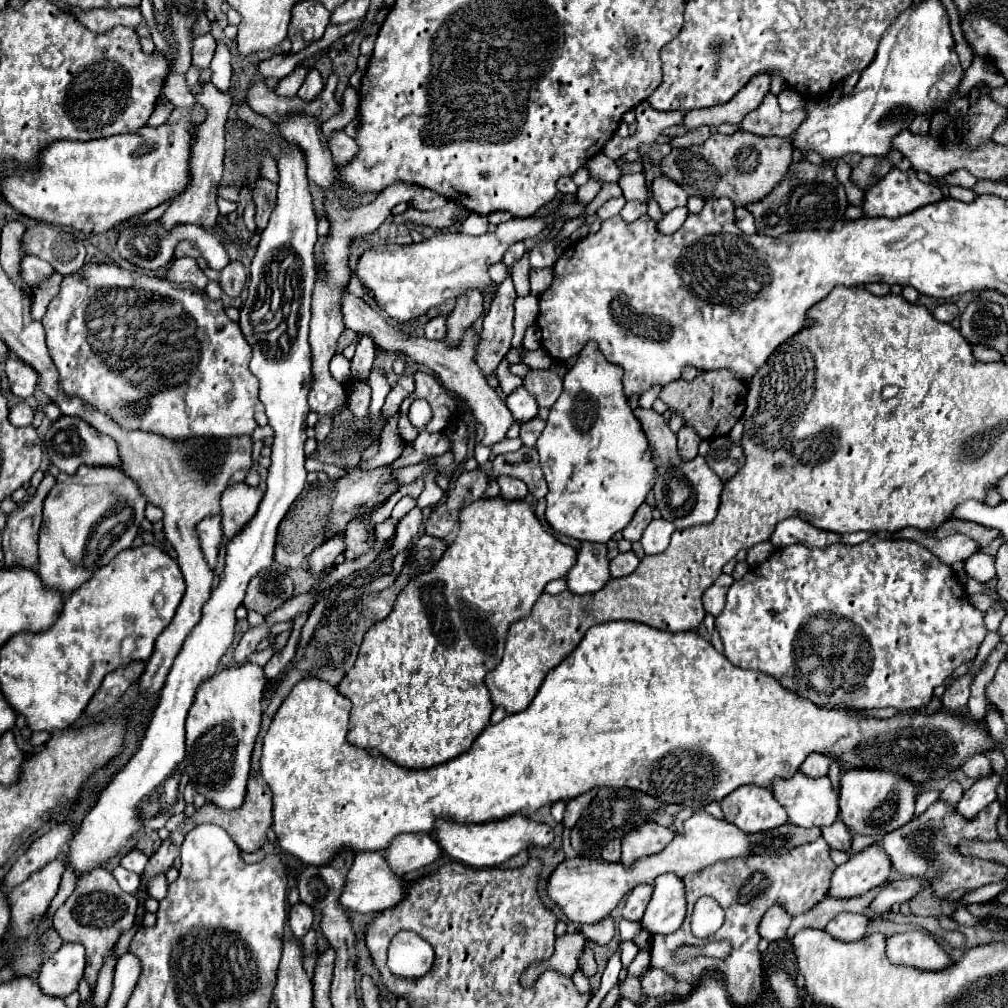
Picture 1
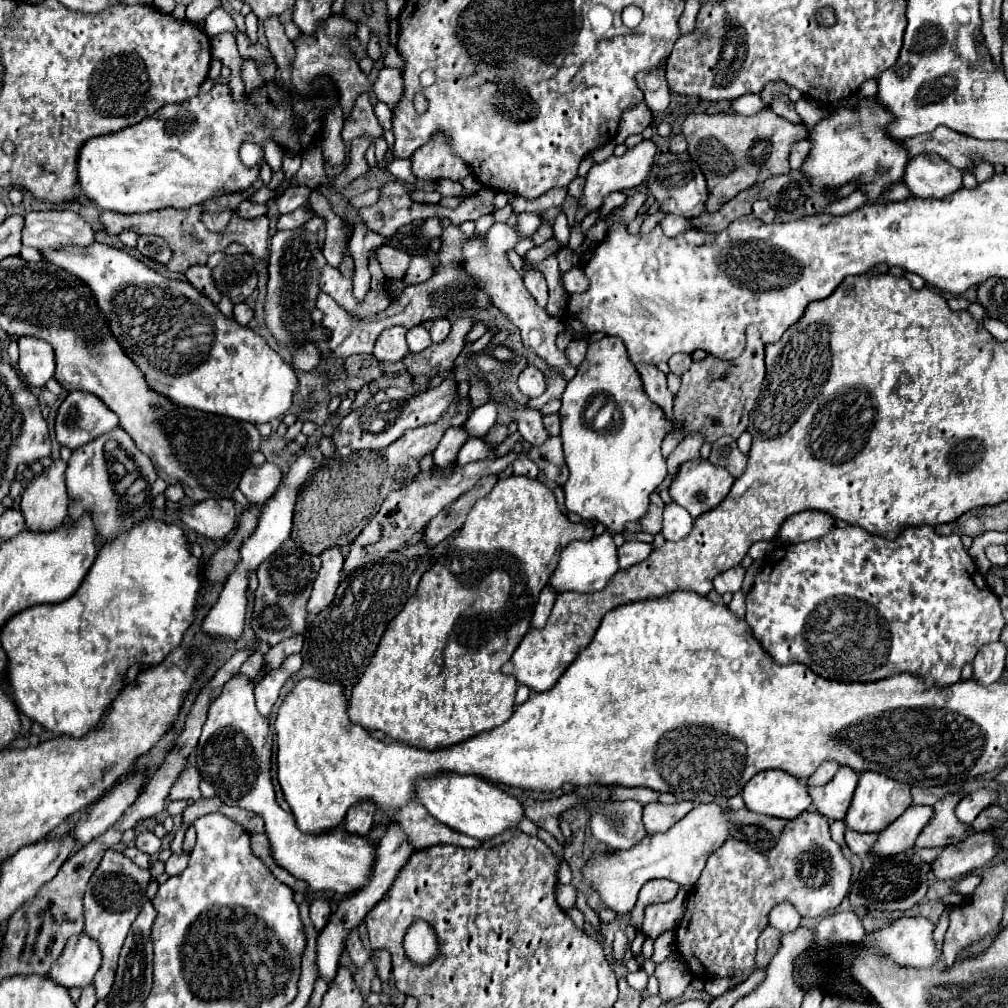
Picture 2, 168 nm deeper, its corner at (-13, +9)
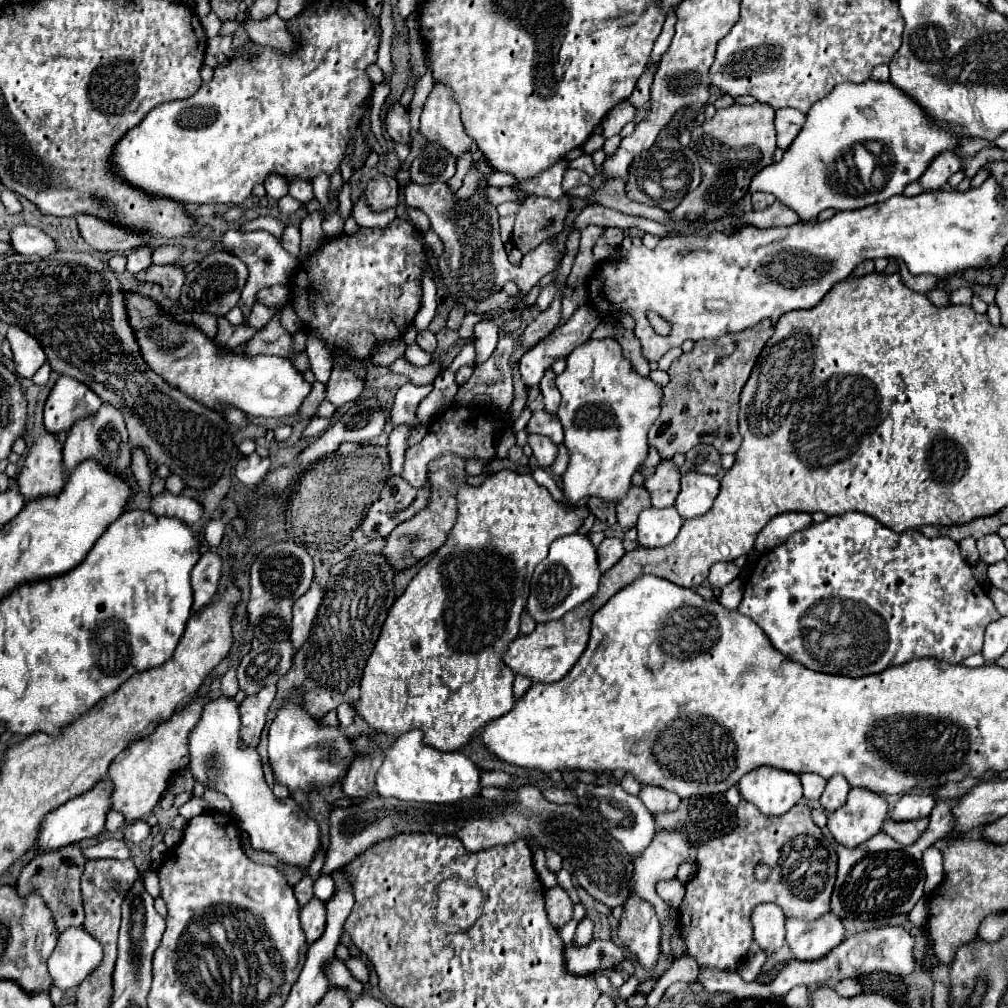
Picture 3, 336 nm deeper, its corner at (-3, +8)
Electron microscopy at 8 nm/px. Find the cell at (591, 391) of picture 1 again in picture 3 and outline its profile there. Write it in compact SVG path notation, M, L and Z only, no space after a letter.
M588 340L572 350L566 358L566 370L556 378L556 386L562 394L562 404L558 410L558 420L564 428L564 444L570 452L570 464L564 474L564 494L576 504L584 496L598 496L606 502L618 500L630 488L630 478L648 454L648 428L660 414L660 398L662 386L652 382L650 378L640 376L628 358L624 358L620 344L614 340Z

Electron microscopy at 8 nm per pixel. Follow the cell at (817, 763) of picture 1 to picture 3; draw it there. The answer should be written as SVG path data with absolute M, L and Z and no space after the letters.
M802 774L800 780L802 780L802 786L804 786L804 798L818 800L822 796L824 786L826 786L826 780L822 780L822 776L818 776L818 774Z

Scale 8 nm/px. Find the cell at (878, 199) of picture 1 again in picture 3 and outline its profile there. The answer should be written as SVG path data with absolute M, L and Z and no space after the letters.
M944 152L942 156L934 158L934 162L930 164L928 172L924 172L920 184L926 190L938 190L942 184L948 182L948 178L956 172L962 170L962 158L956 156L954 152Z

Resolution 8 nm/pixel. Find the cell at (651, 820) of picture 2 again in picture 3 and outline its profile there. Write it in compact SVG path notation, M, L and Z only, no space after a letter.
M642 786L638 796L644 802L644 806L650 810L650 814L672 812L680 804L680 796L676 792L670 792L670 790L664 790L664 788L656 788L656 786Z

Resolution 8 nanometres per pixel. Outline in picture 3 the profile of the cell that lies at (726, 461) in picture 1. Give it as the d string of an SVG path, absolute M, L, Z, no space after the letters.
M698 444L690 452L686 452L686 462L678 468L680 474L700 472L700 474L720 474L720 452L714 446Z

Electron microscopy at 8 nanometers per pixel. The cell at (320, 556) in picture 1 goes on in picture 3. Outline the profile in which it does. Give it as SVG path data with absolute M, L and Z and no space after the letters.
M312 582L312 588L296 600L294 604L294 620L292 620L292 634L290 634L290 642L294 646L294 650L300 650L302 644L308 640L310 630L312 630L312 622L318 614L318 606L320 600L324 596L324 590Z

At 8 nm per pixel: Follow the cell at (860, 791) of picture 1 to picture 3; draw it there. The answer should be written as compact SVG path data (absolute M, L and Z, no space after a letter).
M852 788L848 802L828 814L828 830L834 840L846 848L870 840L884 824L888 816L888 802L884 796L866 788Z

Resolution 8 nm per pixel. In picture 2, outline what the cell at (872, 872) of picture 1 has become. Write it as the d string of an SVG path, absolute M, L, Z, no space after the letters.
M912 805L904 815L890 823L878 833L878 841L870 849L870 857L894 857L902 851L910 851L922 833L924 825L930 821L934 809L926 805Z

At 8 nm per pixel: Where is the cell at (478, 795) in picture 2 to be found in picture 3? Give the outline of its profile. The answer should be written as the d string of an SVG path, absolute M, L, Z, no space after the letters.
M422 730L398 736L386 750L382 766L376 772L376 790L380 796L394 796L414 802L454 804L480 794L478 768L460 752L440 752L424 744Z

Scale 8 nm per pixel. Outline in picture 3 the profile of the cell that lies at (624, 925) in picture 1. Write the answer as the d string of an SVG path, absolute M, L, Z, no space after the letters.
M592 940L590 944L576 948L574 945L565 948L566 969L572 975L583 975L585 973L596 972L599 968L612 968L618 962L624 960L624 952L620 946L616 946L612 940Z

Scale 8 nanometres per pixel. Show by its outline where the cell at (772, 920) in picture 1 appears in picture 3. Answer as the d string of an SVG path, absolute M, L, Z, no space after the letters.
M758 904L752 910L752 928L756 944L768 954L776 952L784 944L786 916L776 904Z

